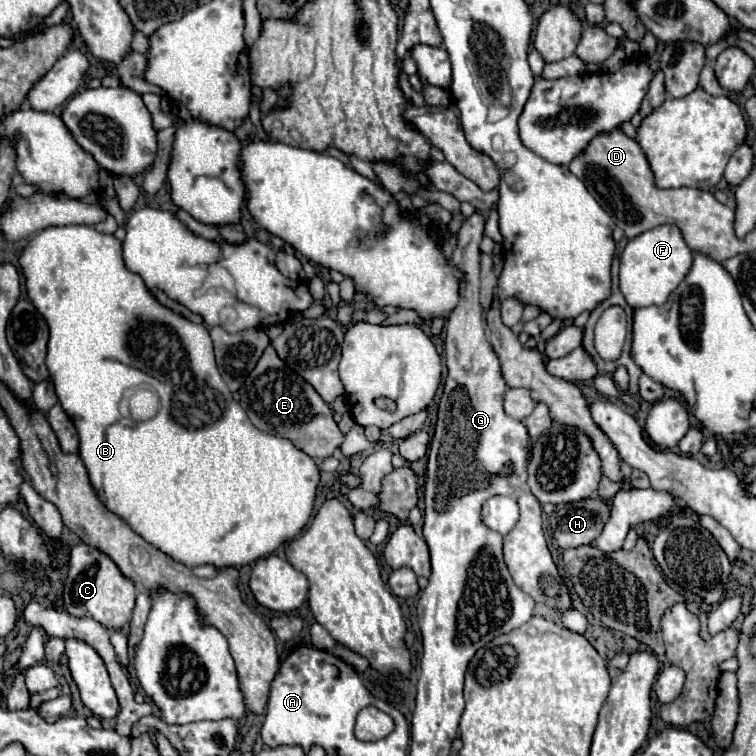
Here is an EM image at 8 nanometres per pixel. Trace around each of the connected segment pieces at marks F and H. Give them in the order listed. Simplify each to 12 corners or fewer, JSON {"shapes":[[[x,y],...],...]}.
{"shapes":[[[678,226],[626,244],[620,290],[634,310],[666,304],[692,266]],[[602,498],[564,504],[550,516],[560,548],[590,546],[610,518]]]}

